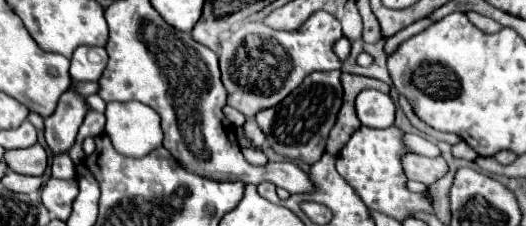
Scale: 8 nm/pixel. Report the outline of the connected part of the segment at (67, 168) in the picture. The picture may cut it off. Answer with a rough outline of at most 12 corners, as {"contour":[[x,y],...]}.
{"contour":[[69,154],[55,156],[53,178],[77,180]]}

